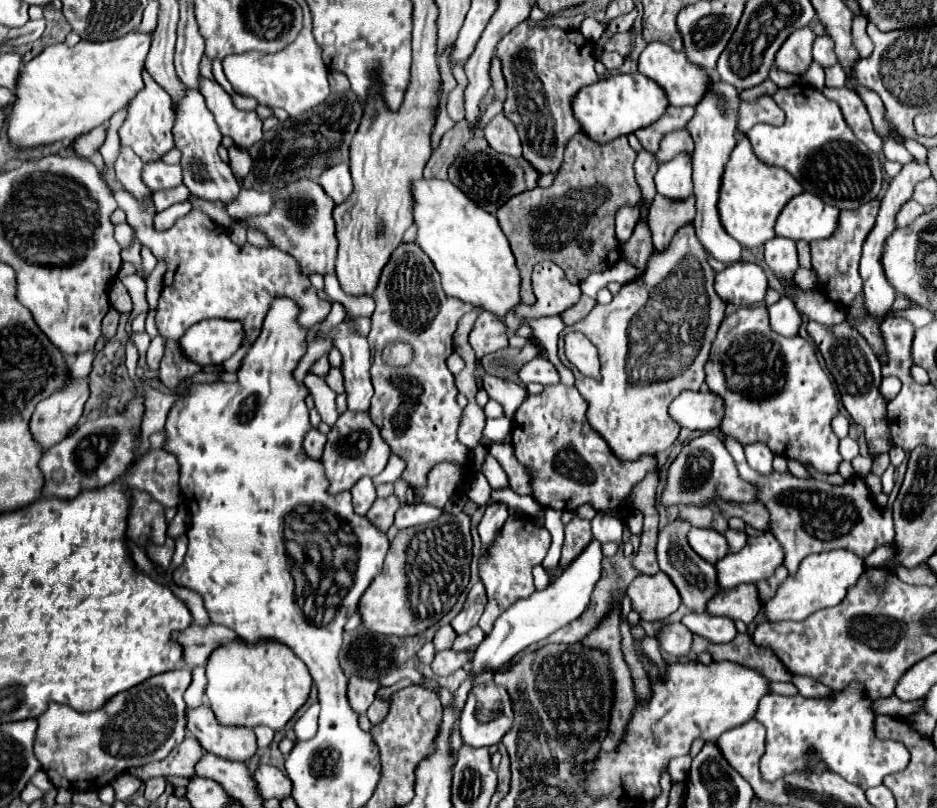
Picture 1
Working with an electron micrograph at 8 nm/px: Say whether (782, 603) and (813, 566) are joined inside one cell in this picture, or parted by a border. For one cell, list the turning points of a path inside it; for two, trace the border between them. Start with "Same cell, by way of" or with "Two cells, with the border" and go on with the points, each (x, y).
Same cell, by way of (805, 589)

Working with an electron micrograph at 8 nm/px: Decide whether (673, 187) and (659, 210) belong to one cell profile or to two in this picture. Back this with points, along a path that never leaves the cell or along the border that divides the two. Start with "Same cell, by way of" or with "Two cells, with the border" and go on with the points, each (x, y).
Two cells, with the border (658, 193), (661, 196), (664, 196), (664, 199), (669, 199), (673, 202), (682, 202), (683, 200), (688, 200), (694, 197)

